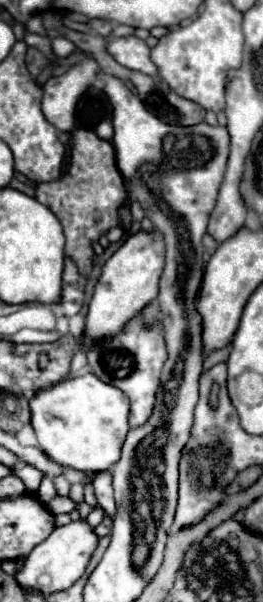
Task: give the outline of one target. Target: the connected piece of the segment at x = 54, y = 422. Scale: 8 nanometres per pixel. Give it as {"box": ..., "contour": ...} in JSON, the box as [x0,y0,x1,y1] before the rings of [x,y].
{"box":[31,373,129,473],"contour":[[[89,373],[41,389],[31,401],[31,423],[39,447],[49,459],[87,473],[99,473],[121,457],[121,445],[129,431],[129,397]]]}

